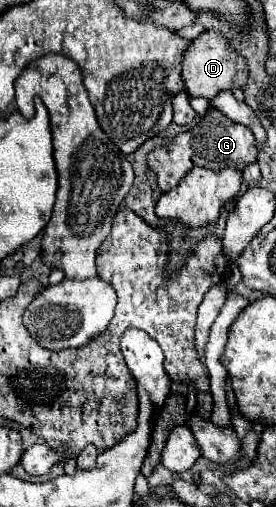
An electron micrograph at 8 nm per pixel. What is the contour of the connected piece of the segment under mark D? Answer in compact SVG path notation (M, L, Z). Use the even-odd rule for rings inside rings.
M211 30L201 32L195 40L191 40L189 50L183 54L183 70L181 70L185 92L189 98L207 98L211 100L219 90L231 90L241 88L247 84L247 62L229 48L227 40Z

